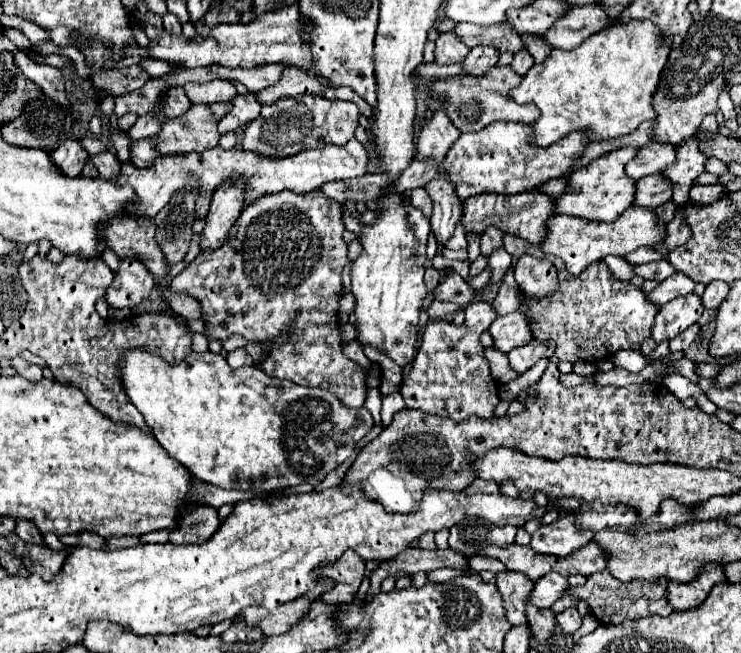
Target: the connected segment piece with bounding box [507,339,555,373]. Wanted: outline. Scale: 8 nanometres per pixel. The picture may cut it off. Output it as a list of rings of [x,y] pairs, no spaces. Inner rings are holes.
[[[531,339],[525,347],[517,347],[515,351],[511,351],[507,357],[509,357],[509,365],[513,371],[517,373],[525,373],[529,371],[539,359],[543,357],[551,357],[555,353],[555,343],[553,341],[537,341],[537,339]]]

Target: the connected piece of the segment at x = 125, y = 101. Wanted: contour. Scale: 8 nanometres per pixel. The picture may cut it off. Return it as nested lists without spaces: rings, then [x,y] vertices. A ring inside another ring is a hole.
[[[138,91],[115,97],[115,115],[125,115],[125,113],[134,112],[142,116],[152,108],[153,104]],[[133,109],[137,109],[137,111],[133,111]]]

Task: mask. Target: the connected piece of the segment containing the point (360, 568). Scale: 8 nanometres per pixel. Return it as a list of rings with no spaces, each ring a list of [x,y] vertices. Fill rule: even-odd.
[[[345,551],[343,557],[331,565],[331,579],[337,581],[333,591],[321,595],[327,603],[351,603],[357,595],[357,589],[365,577],[365,559],[357,551]]]

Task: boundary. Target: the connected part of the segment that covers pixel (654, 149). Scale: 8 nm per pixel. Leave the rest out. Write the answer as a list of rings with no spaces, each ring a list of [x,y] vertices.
[[[651,141],[645,147],[637,149],[637,155],[625,165],[625,173],[637,181],[647,175],[661,173],[667,165],[671,165],[675,159],[675,147],[667,143]]]

